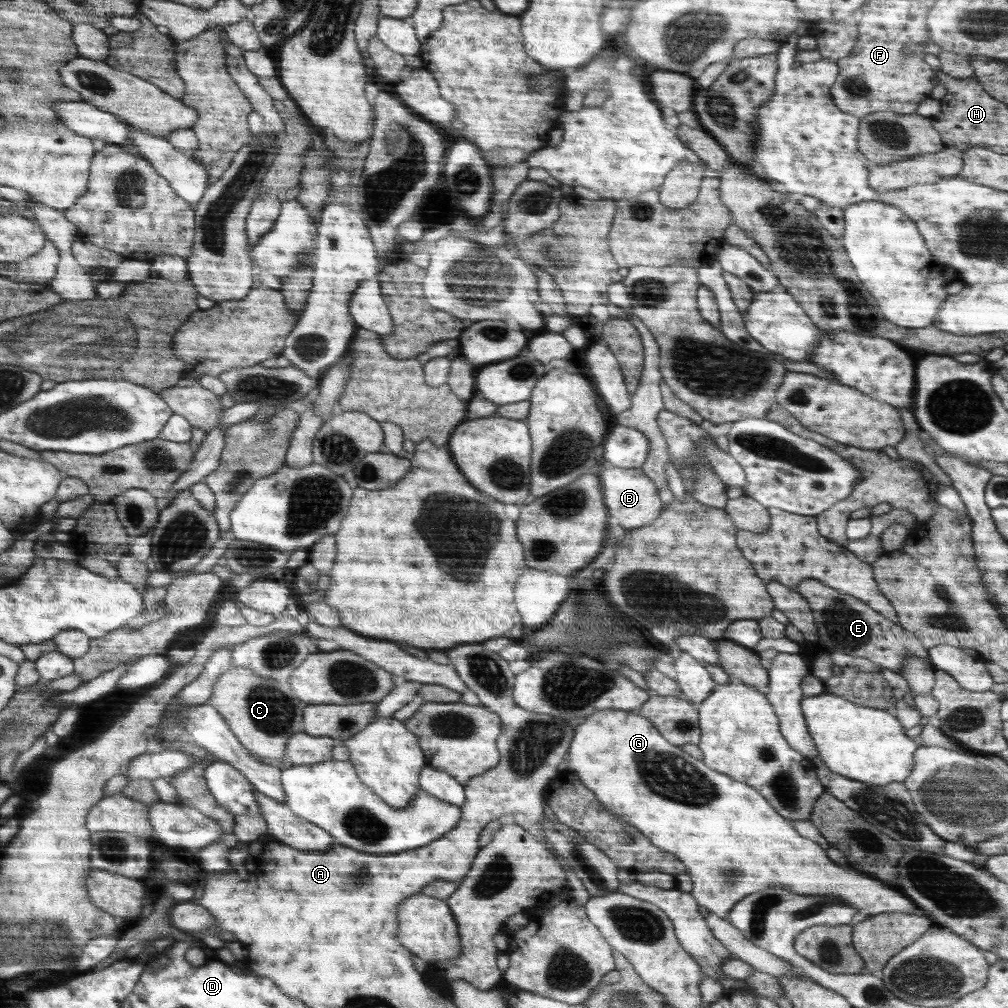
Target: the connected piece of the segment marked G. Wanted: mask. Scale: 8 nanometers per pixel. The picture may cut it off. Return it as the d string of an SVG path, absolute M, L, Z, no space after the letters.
M610 709L610 712L595 712L594 716L590 718L584 718L582 724L578 724L575 728L576 735L573 736L573 744L569 748L569 755L567 756L567 764L570 772L574 773L581 780L581 783L589 788L592 792L596 793L597 799L601 801L601 804L605 805L605 808L610 810L610 813L614 813L614 817L622 818L622 821L626 821L628 825L638 829L642 835L646 836L646 839L650 840L650 843L654 847L662 849L672 855L675 855L680 861L684 863L687 874L692 877L692 892L690 893L694 900L700 905L707 908L709 912L718 915L720 918L726 919L730 909L739 900L746 898L748 895L755 894L762 888L790 888L792 892L798 892L798 894L822 894L822 896L838 896L841 904L841 908L850 908L850 906L856 906L858 910L864 910L868 917L882 914L882 912L910 912L916 913L916 904L910 902L908 898L904 898L902 894L894 892L892 888L884 886L882 882L870 878L870 876L864 876L860 872L850 868L846 868L849 864L844 856L843 852L840 852L834 846L828 845L828 849L824 850L816 842L803 838L793 828L792 822L779 816L774 808L770 806L770 803L757 791L754 790L749 784L738 782L731 776L716 772L714 769L708 768L703 760L696 759L691 755L684 752L684 749L680 746L670 744L667 740L658 732L658 729L651 725L650 719L645 716L640 716L636 711L626 710L614 710Z

